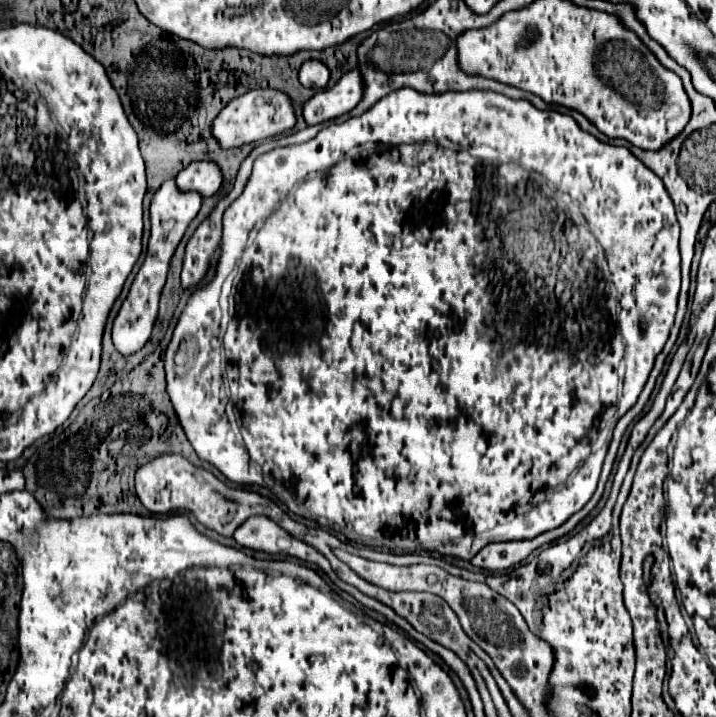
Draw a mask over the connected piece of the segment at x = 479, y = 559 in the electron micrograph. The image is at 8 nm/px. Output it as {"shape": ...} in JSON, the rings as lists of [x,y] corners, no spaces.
{"shape":[[[589,505],[573,515],[567,523],[563,523],[561,527],[557,529],[551,529],[551,531],[545,531],[541,535],[537,535],[535,539],[527,539],[527,541],[507,541],[507,543],[491,543],[491,545],[485,545],[473,559],[471,563],[477,567],[477,569],[487,569],[487,571],[503,571],[503,569],[509,569],[513,565],[519,565],[523,563],[535,549],[539,549],[541,545],[547,545],[547,543],[553,543],[557,541],[559,537],[567,535],[579,521],[581,517],[589,511]]]}

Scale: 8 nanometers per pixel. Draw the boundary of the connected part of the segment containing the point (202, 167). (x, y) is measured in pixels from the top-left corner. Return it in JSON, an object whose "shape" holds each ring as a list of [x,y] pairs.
{"shape":[[[195,161],[189,167],[185,167],[177,177],[177,189],[181,193],[197,191],[201,197],[211,197],[219,185],[221,185],[221,171],[213,161]]]}

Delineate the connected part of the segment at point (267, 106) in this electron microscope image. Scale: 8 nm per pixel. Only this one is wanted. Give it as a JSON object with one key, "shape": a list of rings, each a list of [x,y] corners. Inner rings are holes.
{"shape":[[[253,89],[229,101],[229,105],[221,109],[221,113],[213,121],[213,137],[217,139],[221,149],[231,149],[231,147],[241,147],[245,143],[255,143],[281,135],[293,125],[295,125],[295,113],[285,93],[277,89]]]}

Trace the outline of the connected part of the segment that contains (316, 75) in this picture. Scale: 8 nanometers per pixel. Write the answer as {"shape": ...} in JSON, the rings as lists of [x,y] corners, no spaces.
{"shape":[[[305,61],[299,69],[299,83],[311,89],[323,89],[329,81],[329,69],[321,61]]]}

